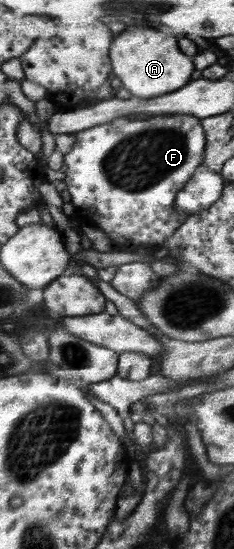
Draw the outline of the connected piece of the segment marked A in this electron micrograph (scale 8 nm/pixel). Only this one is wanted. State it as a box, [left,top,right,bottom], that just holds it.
[109,27,193,98]

